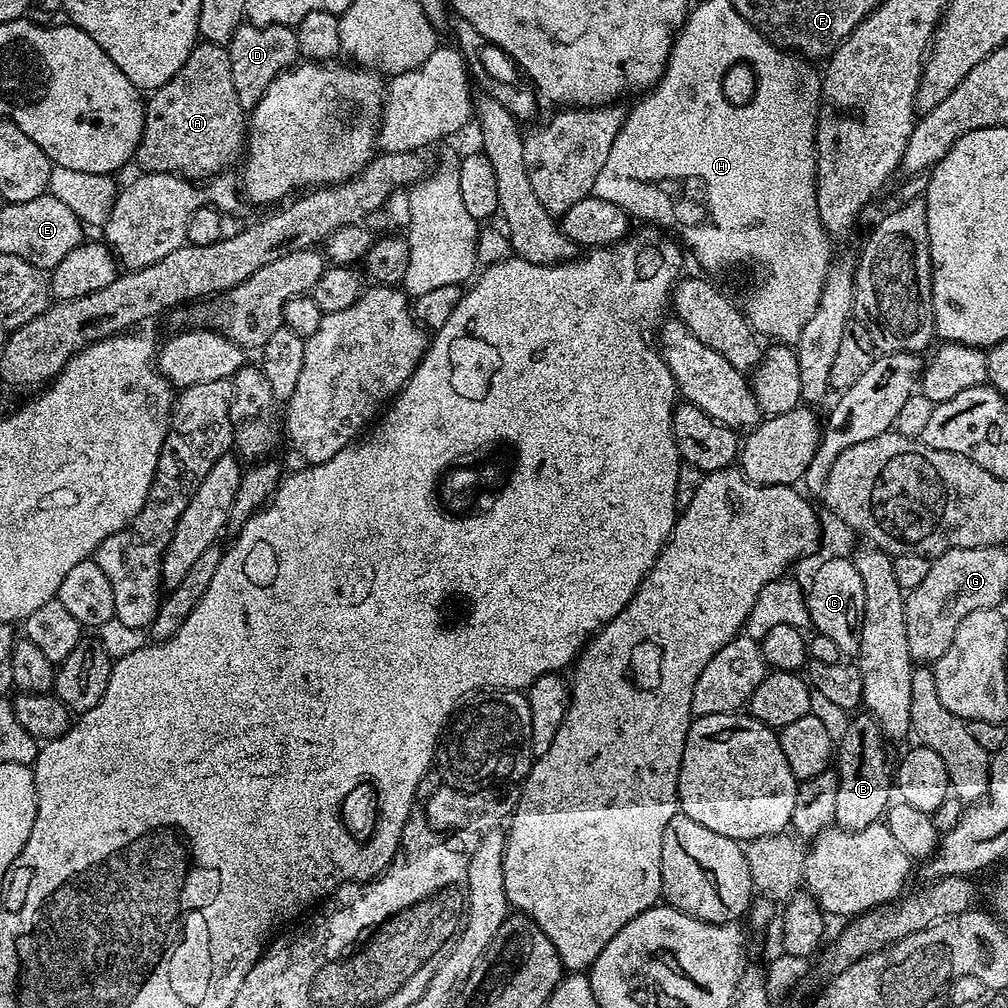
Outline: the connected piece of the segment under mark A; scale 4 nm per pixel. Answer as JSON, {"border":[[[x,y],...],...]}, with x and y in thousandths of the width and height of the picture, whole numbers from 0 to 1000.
{"border":[[[195,43],[188,58],[165,81],[146,96],[143,105],[143,128],[139,143],[135,147],[134,162],[140,163],[143,171],[173,171],[191,181],[201,180],[217,172],[225,163],[239,158],[244,147],[244,109],[236,101],[232,90],[232,73],[228,73],[228,54],[220,44]]]}

